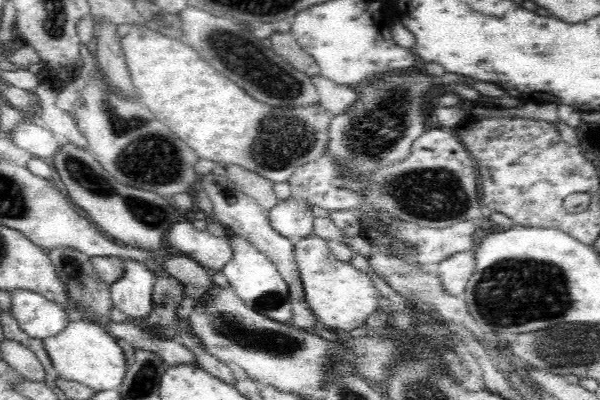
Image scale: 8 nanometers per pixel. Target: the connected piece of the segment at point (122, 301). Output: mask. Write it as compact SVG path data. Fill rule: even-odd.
M122 258L122 276L110 285L113 306L126 314L128 322L142 322L152 312L152 264Z

